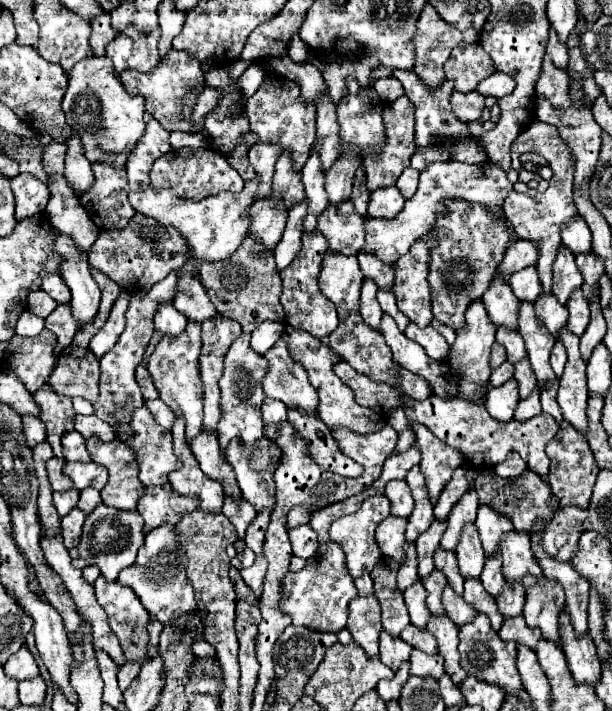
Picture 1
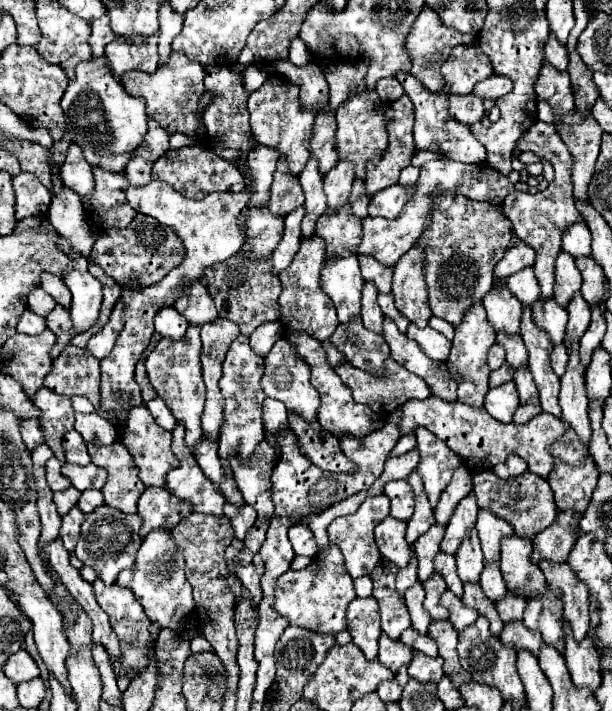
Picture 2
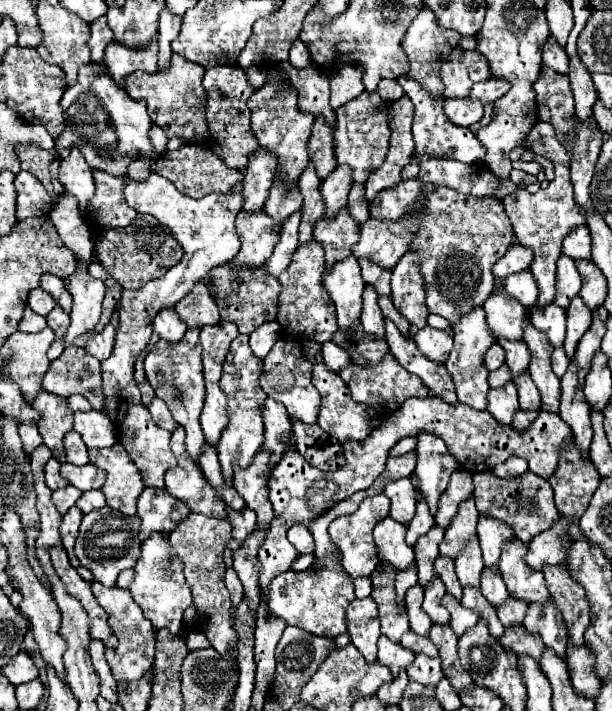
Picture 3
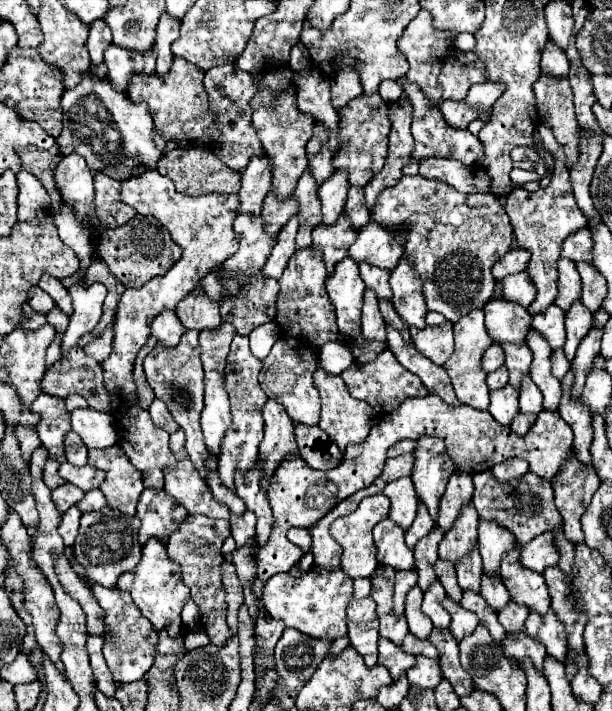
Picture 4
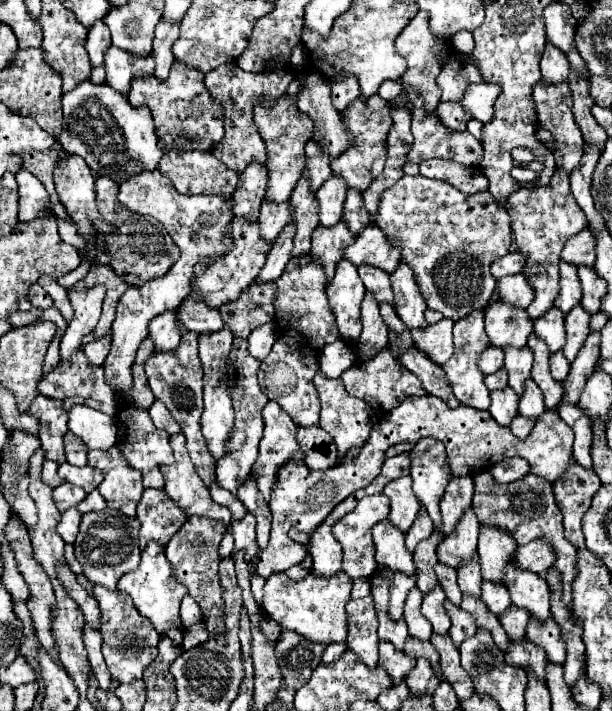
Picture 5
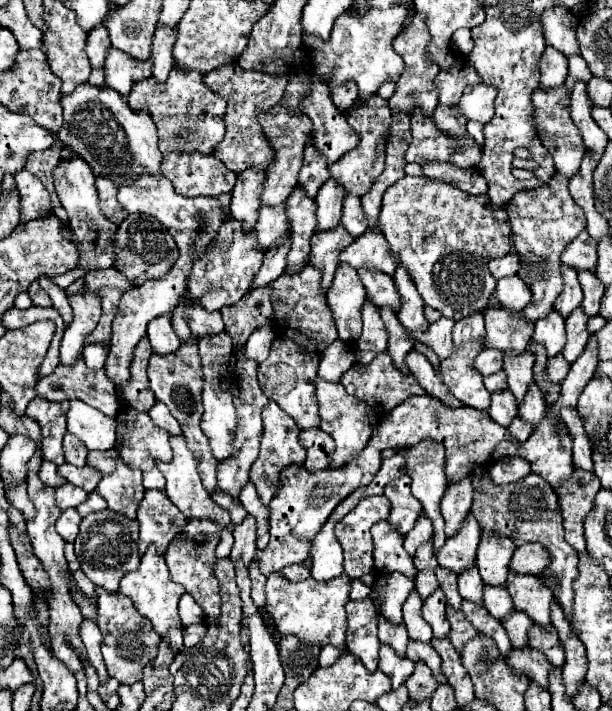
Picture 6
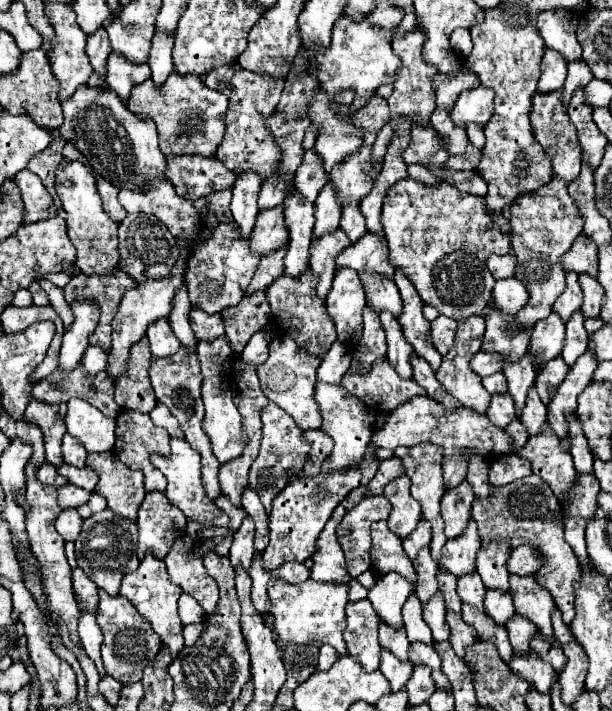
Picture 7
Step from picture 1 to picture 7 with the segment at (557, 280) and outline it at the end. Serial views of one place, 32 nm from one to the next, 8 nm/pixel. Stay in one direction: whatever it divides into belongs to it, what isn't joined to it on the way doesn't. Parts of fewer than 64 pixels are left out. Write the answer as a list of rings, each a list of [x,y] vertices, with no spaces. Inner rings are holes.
[[[566,272],[566,290],[558,296],[558,300],[552,306],[552,312],[562,318],[562,322],[568,322],[574,312],[578,312],[582,306],[582,292],[578,284],[578,276],[572,272]]]

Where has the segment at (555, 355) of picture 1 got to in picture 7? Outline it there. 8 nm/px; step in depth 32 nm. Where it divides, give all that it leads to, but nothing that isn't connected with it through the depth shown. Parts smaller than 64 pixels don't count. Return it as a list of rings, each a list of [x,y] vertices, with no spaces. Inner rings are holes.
[[[560,356],[556,360],[552,360],[552,364],[546,364],[544,370],[540,370],[540,374],[536,378],[536,390],[544,404],[550,402],[550,394],[564,382],[568,370],[570,368],[564,364],[564,360],[560,360]]]

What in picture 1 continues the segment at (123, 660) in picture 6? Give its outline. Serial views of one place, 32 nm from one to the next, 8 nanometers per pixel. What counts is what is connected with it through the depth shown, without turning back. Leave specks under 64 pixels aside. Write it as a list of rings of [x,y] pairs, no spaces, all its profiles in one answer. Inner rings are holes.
[[[98,576],[98,580],[94,582],[94,590],[96,590],[96,598],[98,598],[98,602],[102,604],[104,612],[108,614],[108,620],[110,620],[110,628],[112,628],[112,632],[114,632],[114,634],[118,636],[118,640],[120,640],[120,646],[122,646],[122,652],[124,652],[126,664],[130,664],[130,662],[138,662],[138,664],[142,666],[142,664],[146,662],[148,640],[150,640],[148,630],[146,630],[146,626],[148,626],[148,622],[150,622],[148,612],[144,610],[144,606],[142,606],[140,600],[136,598],[136,594],[134,594],[130,588],[118,584],[118,582],[108,584],[102,576]]]

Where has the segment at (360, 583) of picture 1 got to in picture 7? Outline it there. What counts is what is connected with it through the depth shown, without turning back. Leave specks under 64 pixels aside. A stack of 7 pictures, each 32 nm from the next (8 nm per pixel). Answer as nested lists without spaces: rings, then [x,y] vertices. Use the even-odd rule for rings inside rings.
[[[352,580],[348,586],[350,586],[350,602],[360,602],[368,596],[368,590],[362,584],[358,584],[356,580]]]

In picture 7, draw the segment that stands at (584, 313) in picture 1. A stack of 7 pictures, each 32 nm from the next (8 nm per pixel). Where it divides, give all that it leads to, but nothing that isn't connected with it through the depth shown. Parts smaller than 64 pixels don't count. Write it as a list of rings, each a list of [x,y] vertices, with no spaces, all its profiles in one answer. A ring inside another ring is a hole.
[[[576,312],[572,320],[566,324],[566,344],[562,350],[562,358],[566,366],[572,366],[588,348],[588,332],[584,330],[584,316]]]

